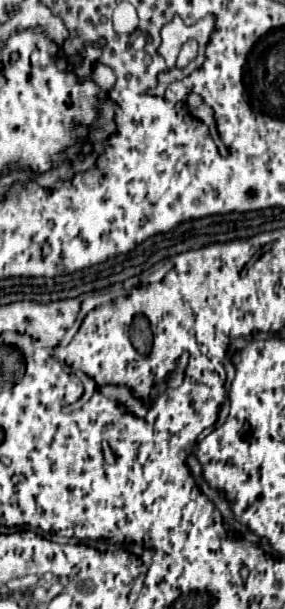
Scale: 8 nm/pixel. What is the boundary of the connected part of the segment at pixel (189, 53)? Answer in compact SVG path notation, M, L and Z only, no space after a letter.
M191 40L187 44L183 44L181 52L179 52L179 58L177 58L176 67L178 69L186 68L189 63L197 58L197 42Z

